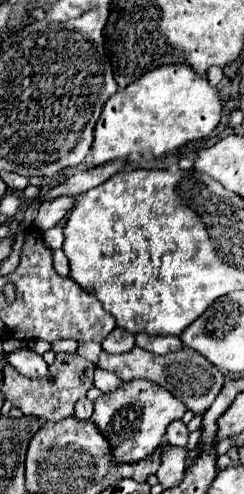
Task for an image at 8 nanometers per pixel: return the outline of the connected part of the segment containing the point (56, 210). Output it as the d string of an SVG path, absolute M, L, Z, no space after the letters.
M64 195L64 197L56 197L52 201L44 201L38 211L38 217L34 221L34 227L38 231L46 231L46 229L58 225L64 219L64 215L74 207L76 199L78 199L78 195L74 195L74 197Z

